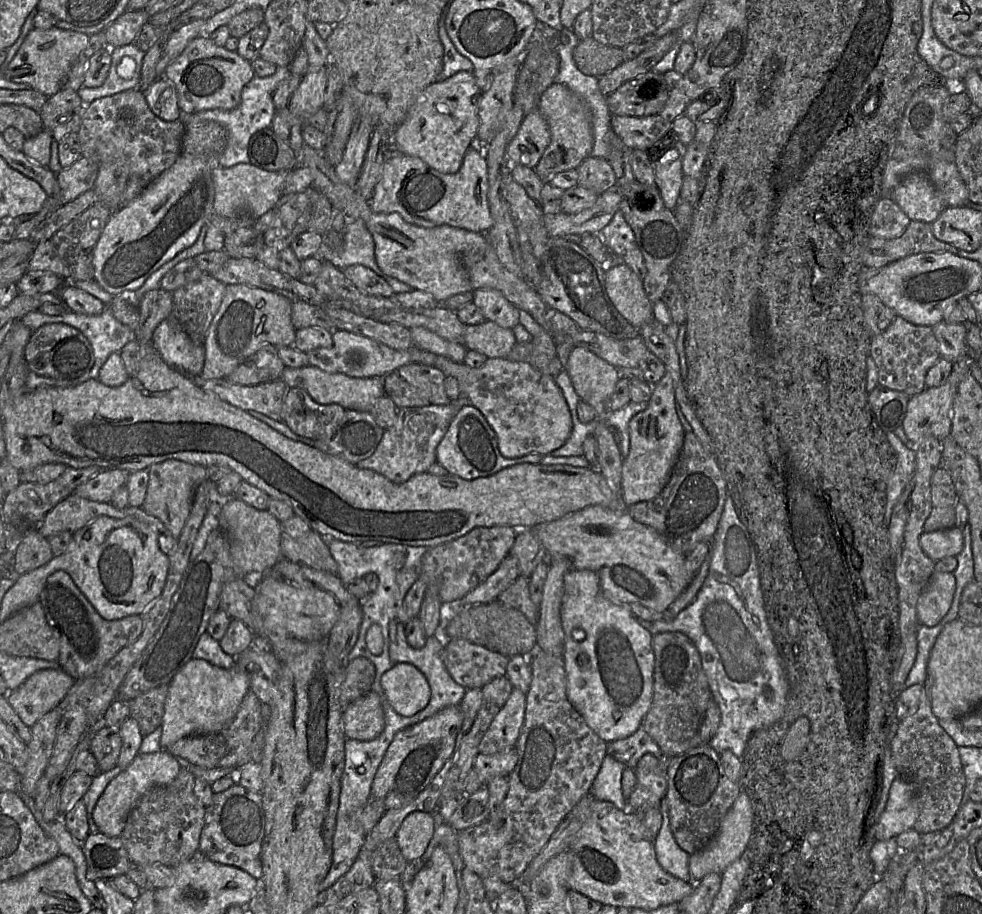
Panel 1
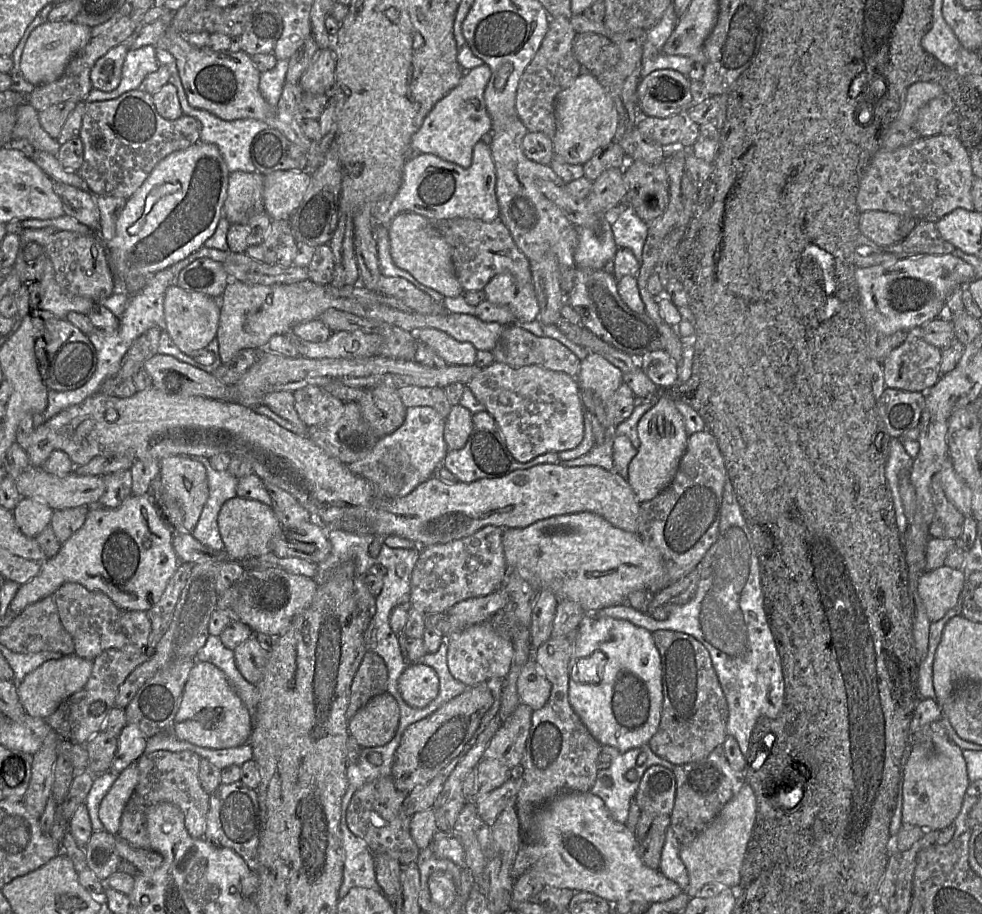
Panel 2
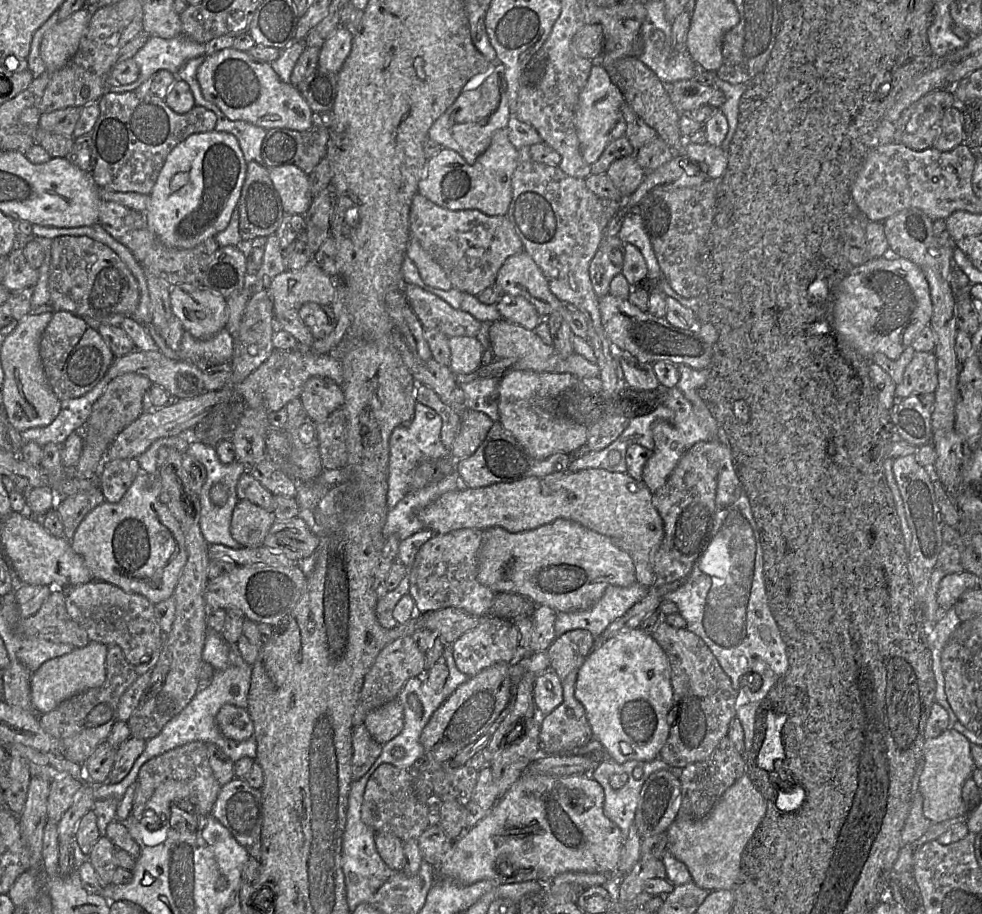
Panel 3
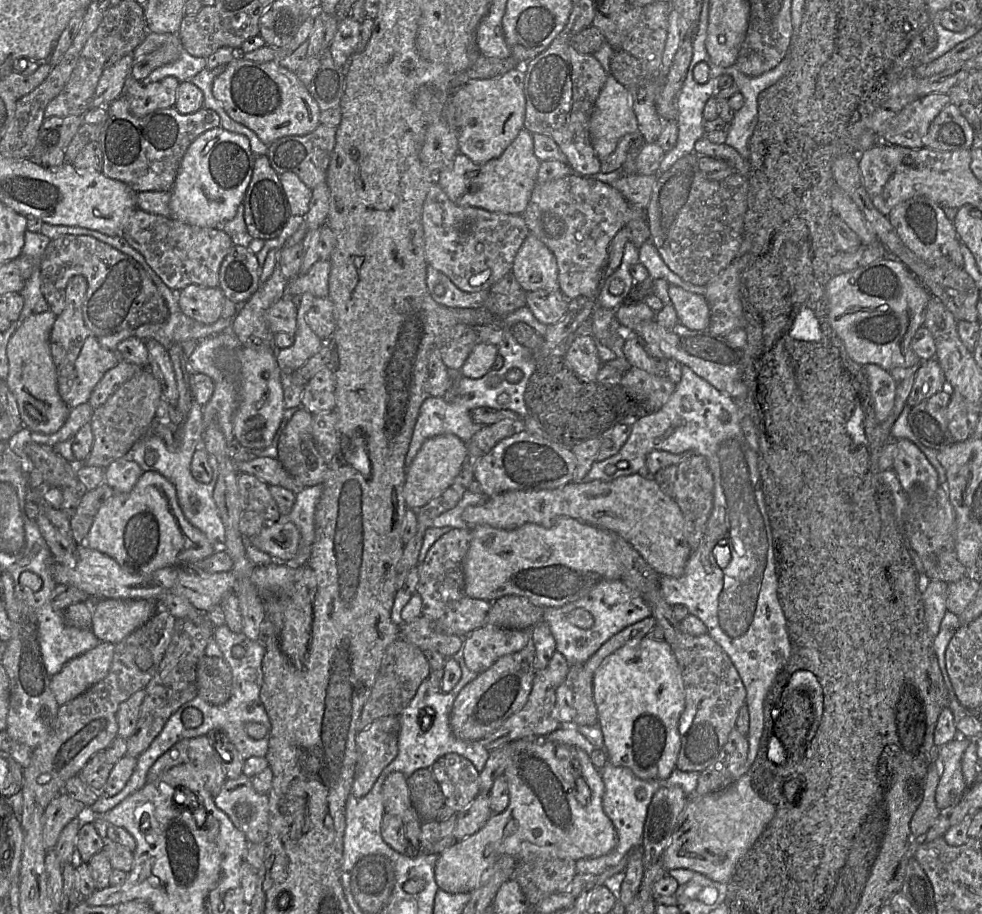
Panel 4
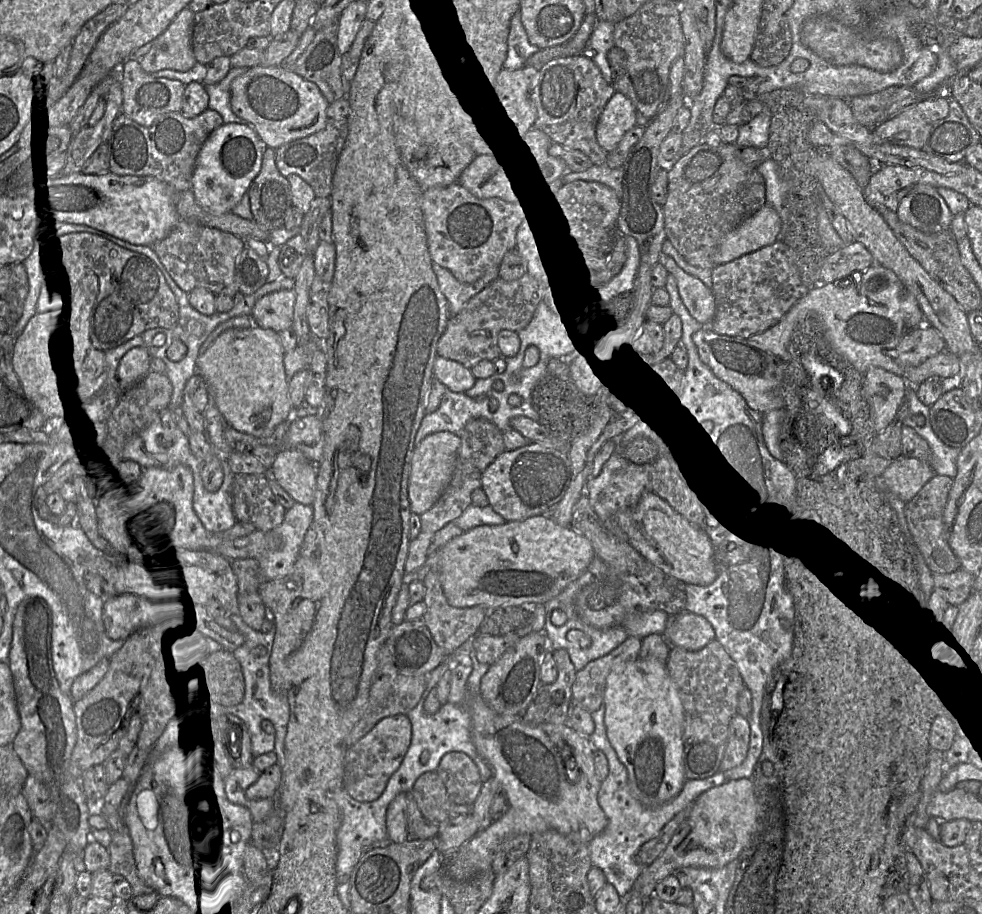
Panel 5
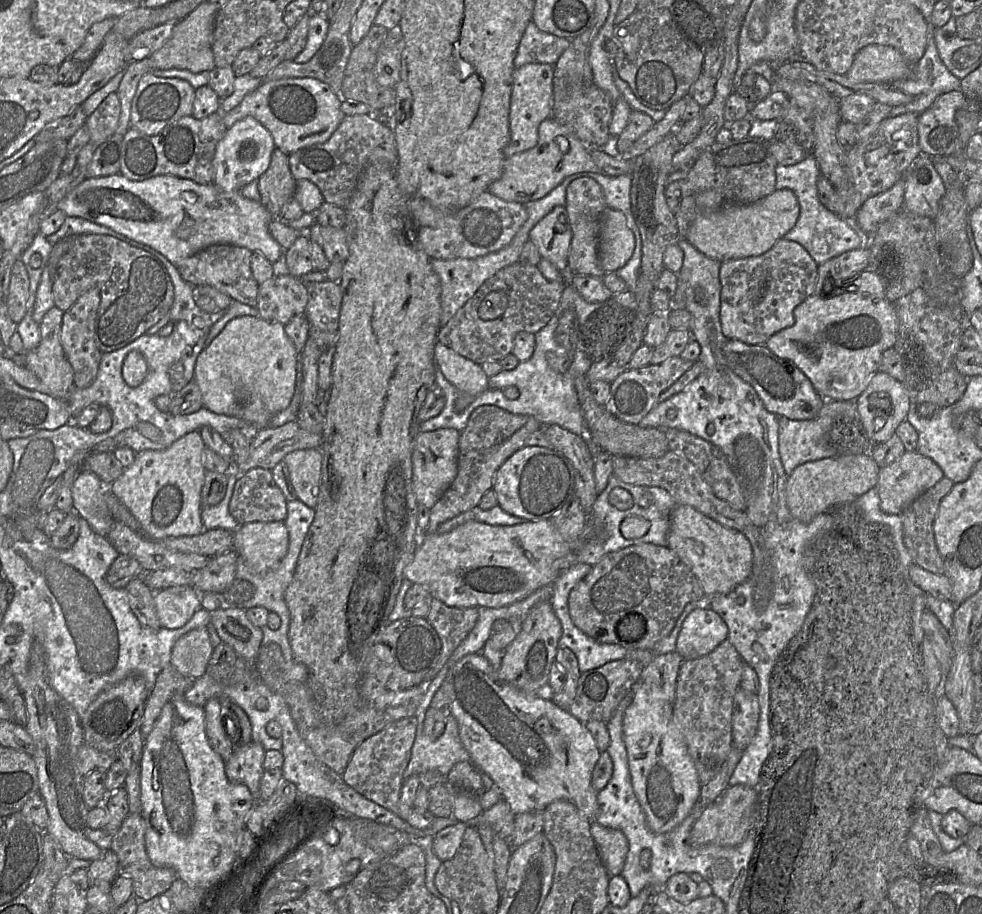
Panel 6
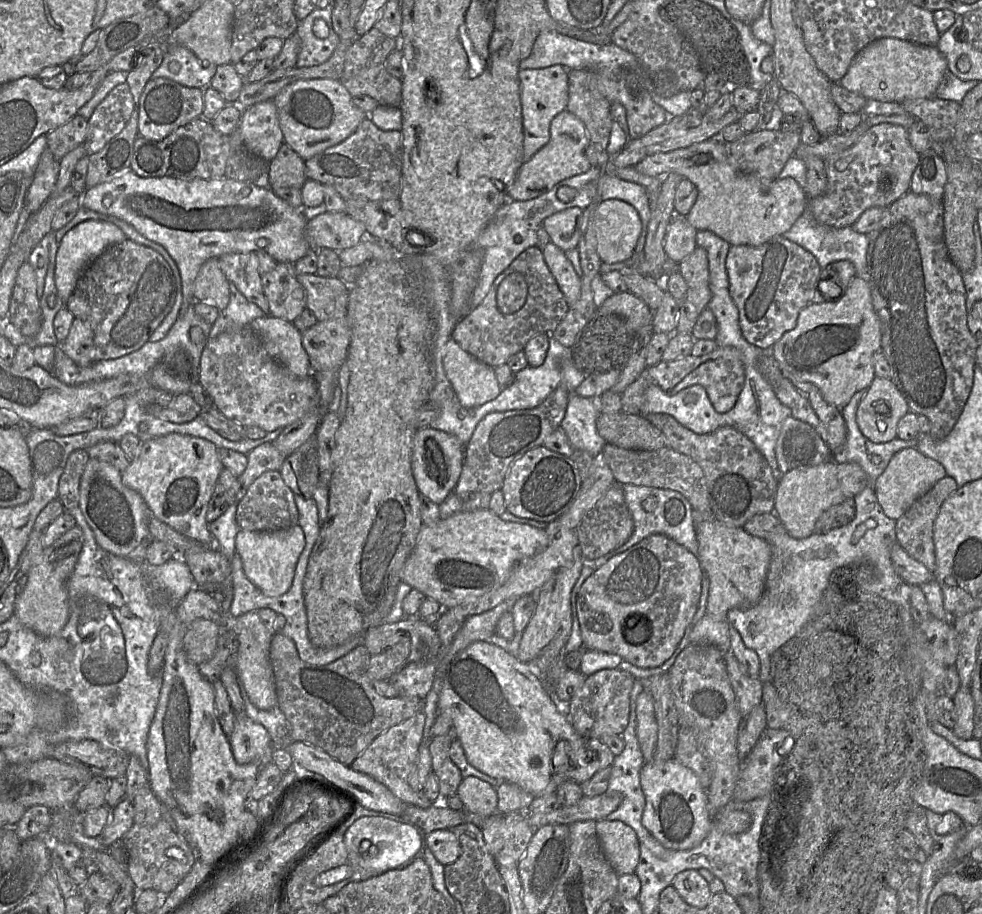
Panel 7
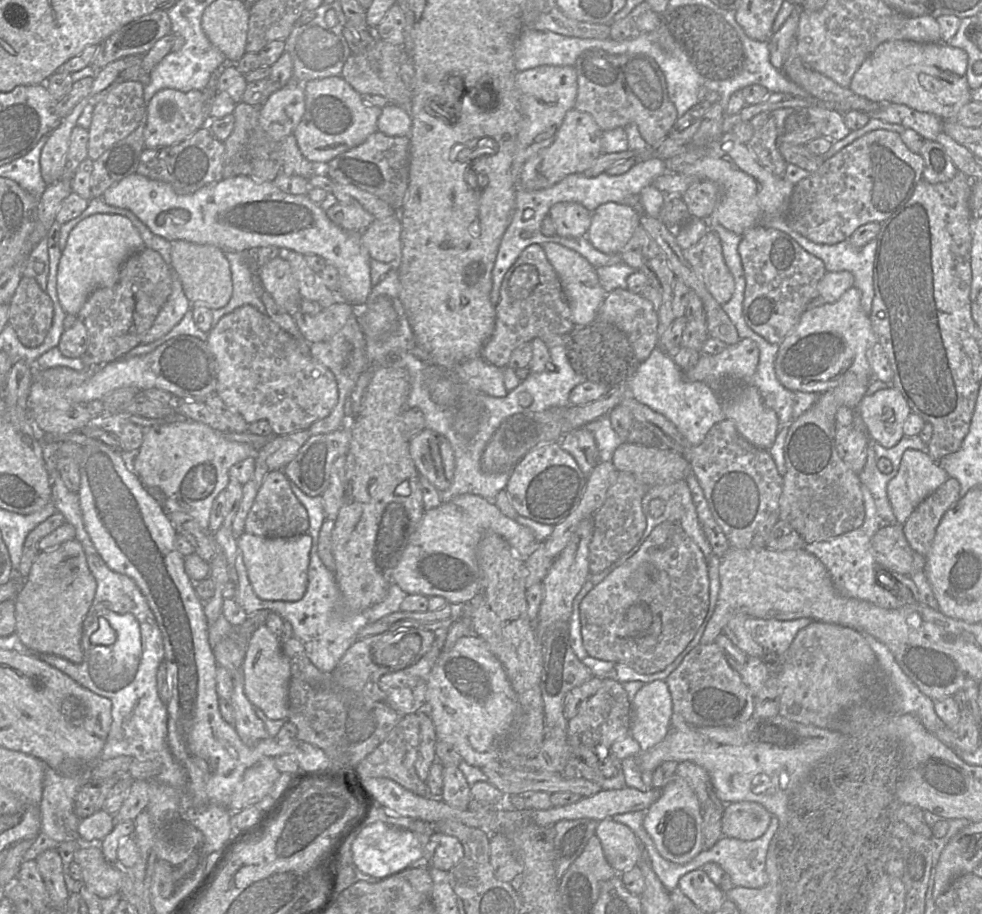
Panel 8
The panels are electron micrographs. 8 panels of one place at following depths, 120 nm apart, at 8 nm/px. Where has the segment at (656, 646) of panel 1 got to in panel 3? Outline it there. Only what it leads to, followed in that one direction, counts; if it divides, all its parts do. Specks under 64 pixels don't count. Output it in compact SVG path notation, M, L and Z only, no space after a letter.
M662 618L652 637L667 656L673 690L673 704L667 716L670 725L669 736L659 752L659 757L673 767L684 768L689 764L708 759L721 739L727 736L730 722L736 714L737 693L709 647L693 632L672 627Z

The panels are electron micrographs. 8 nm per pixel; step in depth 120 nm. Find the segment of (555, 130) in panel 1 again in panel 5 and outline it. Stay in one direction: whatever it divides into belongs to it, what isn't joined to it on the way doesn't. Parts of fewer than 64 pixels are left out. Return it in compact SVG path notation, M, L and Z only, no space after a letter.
M615 91L596 124L596 139L607 153L615 149L623 135L637 124L637 111L632 101Z

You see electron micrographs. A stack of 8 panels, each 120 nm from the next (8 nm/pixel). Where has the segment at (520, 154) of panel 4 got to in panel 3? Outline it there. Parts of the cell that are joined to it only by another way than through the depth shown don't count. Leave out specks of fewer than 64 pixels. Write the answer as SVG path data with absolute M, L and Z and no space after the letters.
M507 128L497 130L489 147L472 165L456 151L443 148L427 161L418 194L449 210L476 209L489 216L507 214L512 199L512 176L518 165L518 149L511 143Z

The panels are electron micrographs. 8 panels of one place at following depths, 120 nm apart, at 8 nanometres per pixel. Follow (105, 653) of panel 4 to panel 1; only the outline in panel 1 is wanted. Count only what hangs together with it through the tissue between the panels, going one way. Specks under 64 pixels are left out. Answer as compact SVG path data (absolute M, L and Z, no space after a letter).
M42 669L19 687L9 690L7 700L21 720L31 727L40 717L58 706L76 680L59 669Z

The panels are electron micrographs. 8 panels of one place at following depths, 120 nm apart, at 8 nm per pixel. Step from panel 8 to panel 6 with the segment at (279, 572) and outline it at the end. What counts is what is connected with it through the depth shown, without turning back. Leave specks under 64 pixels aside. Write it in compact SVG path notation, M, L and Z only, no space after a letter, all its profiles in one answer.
M250 522L235 532L234 550L255 573L266 573L278 566L289 544L287 528L280 522Z

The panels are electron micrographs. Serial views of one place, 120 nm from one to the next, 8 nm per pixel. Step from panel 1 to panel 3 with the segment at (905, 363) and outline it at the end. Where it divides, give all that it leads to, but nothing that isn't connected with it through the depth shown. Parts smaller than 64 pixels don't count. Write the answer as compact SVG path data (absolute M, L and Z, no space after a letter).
M915 352L905 368L902 381L895 387L897 399L912 395L934 393L938 384L934 352Z

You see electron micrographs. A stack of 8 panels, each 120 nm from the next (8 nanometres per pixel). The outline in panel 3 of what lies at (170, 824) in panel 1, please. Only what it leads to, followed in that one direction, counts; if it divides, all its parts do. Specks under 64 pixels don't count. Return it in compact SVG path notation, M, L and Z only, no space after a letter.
M199 741L190 742L152 758L141 767L136 781L136 793L131 813L140 813L155 790L168 780L182 781L189 786L190 794L188 799L194 805L195 810L201 815L211 813L222 787L215 778L209 764L207 744Z

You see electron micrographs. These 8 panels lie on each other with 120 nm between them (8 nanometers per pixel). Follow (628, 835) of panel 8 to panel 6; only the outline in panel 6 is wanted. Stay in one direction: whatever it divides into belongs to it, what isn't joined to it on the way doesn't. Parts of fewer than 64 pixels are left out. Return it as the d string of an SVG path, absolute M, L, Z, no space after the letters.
M596 820L592 821L591 834L608 873L620 875L629 849L625 834L618 829L602 826Z

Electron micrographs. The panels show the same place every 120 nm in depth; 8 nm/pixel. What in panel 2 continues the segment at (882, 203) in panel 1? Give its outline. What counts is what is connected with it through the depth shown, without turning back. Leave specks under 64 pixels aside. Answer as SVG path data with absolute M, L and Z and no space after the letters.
M870 210L860 214L859 233L880 246L890 246L903 240L900 224L903 217L878 210Z

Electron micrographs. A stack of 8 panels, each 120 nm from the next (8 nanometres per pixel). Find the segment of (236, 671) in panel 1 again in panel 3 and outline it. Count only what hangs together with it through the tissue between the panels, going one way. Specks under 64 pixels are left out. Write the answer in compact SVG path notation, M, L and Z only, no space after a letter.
M231 704L220 708L216 723L225 737L235 741L246 741L254 733L254 724L248 710Z

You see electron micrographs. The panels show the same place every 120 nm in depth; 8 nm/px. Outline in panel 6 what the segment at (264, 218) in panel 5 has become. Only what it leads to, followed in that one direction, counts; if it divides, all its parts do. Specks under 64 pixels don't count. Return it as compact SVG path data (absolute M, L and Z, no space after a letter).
M275 148L268 169L257 179L261 204L277 219L282 207L294 196L296 179L289 166L289 154Z

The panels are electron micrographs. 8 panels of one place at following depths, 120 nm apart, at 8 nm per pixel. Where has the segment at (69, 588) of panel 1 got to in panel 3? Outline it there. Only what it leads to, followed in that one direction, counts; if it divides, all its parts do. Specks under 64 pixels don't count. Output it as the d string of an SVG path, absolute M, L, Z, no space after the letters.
M96 580L60 589L65 600L67 613L72 620L86 630L90 642L120 647L125 658L132 665L149 662L154 651L160 647L160 626L155 616L155 605L145 596L128 593L115 585Z

